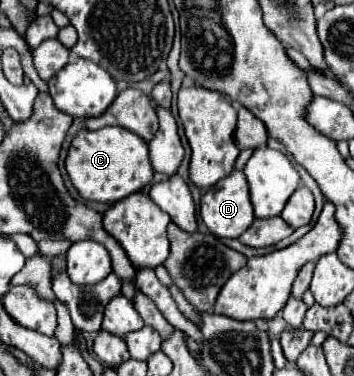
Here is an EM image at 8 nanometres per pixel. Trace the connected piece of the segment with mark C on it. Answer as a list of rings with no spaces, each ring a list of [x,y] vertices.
[[[117,126],[101,128],[95,132],[81,130],[69,148],[65,168],[73,186],[85,200],[103,204],[115,204],[129,194],[143,190],[153,180],[153,166],[149,160],[147,142],[143,138],[137,138],[137,134]]]

